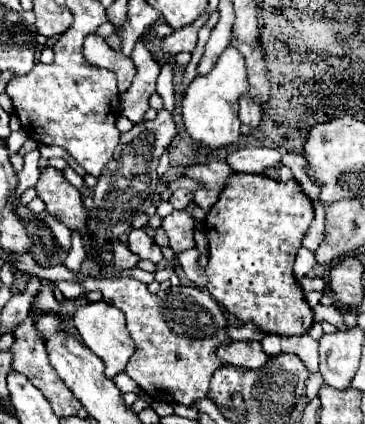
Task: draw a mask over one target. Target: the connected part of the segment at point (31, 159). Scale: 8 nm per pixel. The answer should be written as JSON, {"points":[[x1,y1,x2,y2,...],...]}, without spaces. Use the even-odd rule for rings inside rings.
{"points":[[32,149,30,153,24,155,24,169,18,173,18,185,16,187,16,198,24,193,28,188,34,187,38,181,38,161,40,161,40,151]]}

